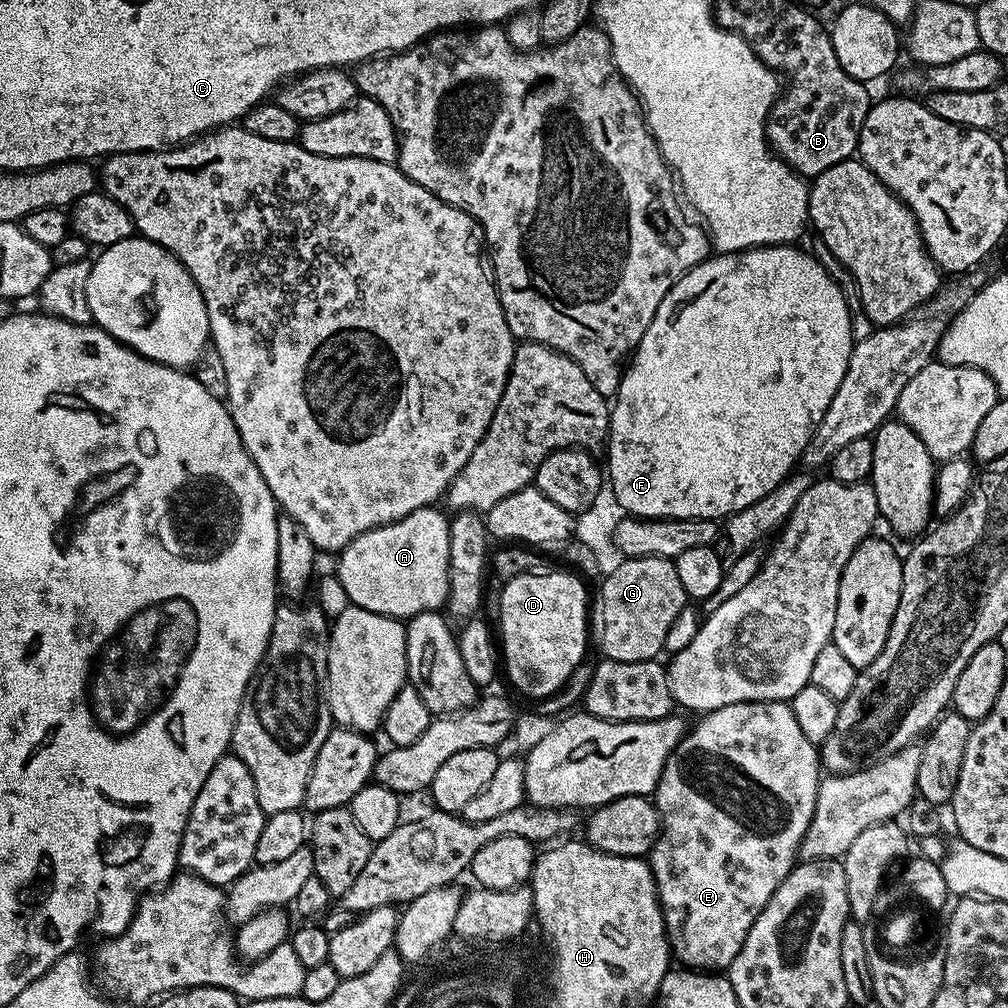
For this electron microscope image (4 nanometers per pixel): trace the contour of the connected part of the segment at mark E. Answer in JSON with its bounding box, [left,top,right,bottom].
[650,700,822,970]

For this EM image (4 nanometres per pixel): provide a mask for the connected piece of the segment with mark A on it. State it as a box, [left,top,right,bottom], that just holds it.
[334,506,450,618]

